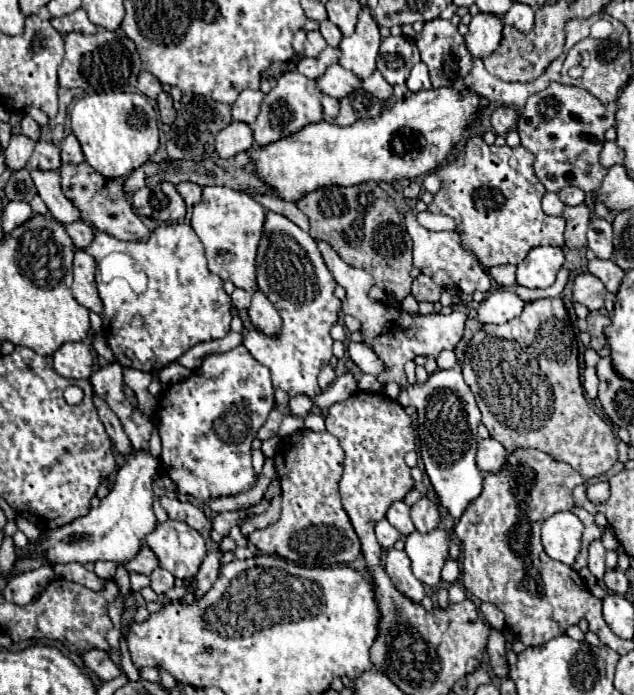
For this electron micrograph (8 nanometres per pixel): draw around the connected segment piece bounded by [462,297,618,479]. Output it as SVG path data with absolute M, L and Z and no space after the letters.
M538 299L526 305L520 317L502 325L482 325L472 337L464 359L464 381L472 389L482 413L482 423L490 435L500 441L506 451L532 447L552 457L570 463L584 479L606 473L616 463L616 437L596 411L590 409L578 375L578 349L574 343L572 325L562 299Z

